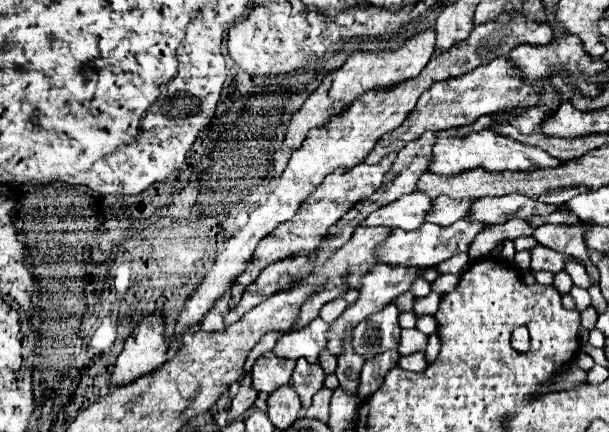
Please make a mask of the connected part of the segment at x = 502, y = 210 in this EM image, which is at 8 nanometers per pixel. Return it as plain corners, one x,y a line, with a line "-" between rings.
508,194
508,196
500,196
500,198
474,198
472,206
470,206
470,214
466,216
468,222
480,222
486,228
496,226
496,224
504,224
512,218
530,218
530,216
548,216
552,212
556,212
558,208
542,204
538,200
532,200
524,194

